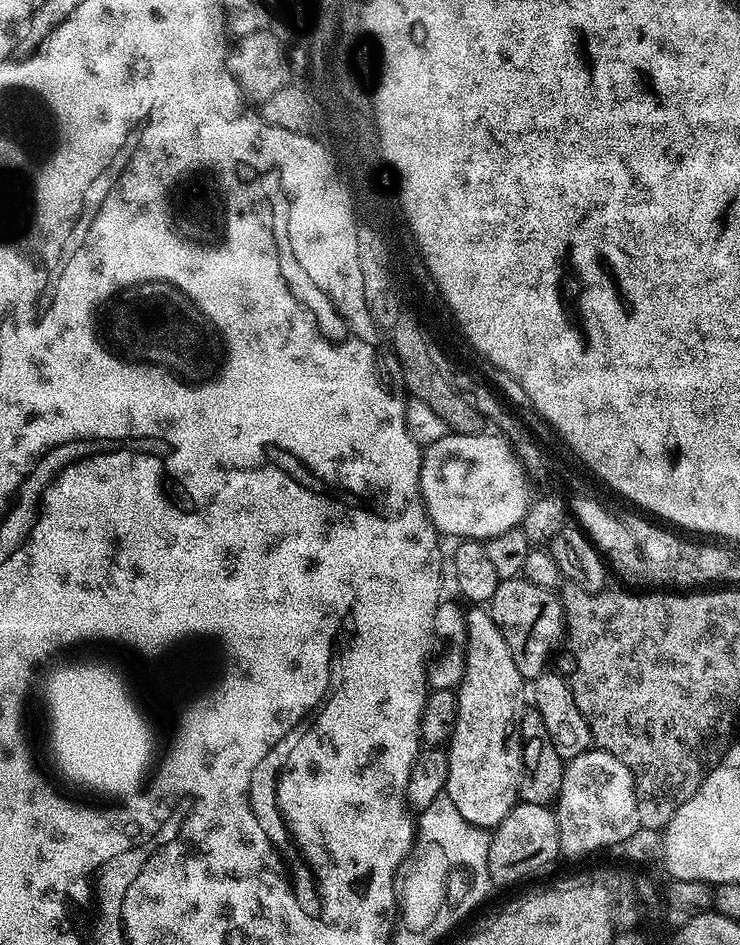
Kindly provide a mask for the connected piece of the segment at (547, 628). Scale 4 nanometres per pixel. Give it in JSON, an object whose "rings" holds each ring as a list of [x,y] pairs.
{"rings":[[[523,578],[501,580],[486,607],[494,618],[494,626],[502,630],[502,638],[506,638],[506,646],[510,646],[510,658],[514,658],[514,666],[518,666],[518,674],[522,674],[525,682],[537,680],[549,667],[548,655],[555,650],[556,644],[558,648],[564,635],[564,606],[561,597],[553,589],[534,586],[534,582]]]}

